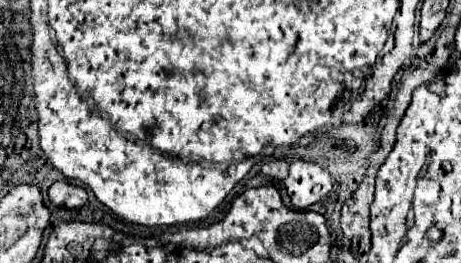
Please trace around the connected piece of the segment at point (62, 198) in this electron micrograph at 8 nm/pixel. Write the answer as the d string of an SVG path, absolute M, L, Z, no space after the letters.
M57 181L49 189L49 199L55 205L69 205L69 207L85 205L87 203L87 191L81 187L75 187L67 181Z

